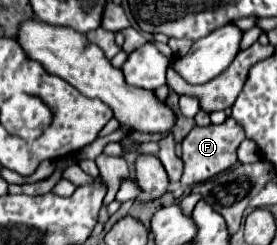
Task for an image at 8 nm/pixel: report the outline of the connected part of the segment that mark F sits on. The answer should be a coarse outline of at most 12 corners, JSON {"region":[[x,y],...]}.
{"region":[[228,117],[182,141],[182,187],[238,162],[246,138]]}

